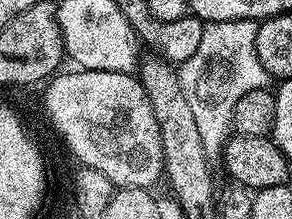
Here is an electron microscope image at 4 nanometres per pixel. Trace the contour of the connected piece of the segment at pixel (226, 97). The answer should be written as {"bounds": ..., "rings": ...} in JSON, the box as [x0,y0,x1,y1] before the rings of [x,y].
{"bounds":[178,21,269,159],"rings":[[[213,21],[202,26],[201,32],[198,34],[195,42],[195,50],[193,55],[189,55],[189,59],[185,59],[178,66],[179,82],[181,83],[181,91],[185,95],[185,99],[189,99],[189,108],[193,110],[193,120],[197,122],[197,131],[201,134],[201,147],[207,152],[208,158],[215,159],[222,154],[223,144],[227,142],[227,138],[232,136],[233,130],[231,120],[233,119],[233,107],[237,107],[237,99],[241,99],[241,95],[245,95],[248,91],[257,91],[258,89],[266,89],[269,85],[269,78],[265,67],[261,67],[261,59],[257,59],[257,47],[255,40],[257,39],[258,24],[254,21]]]}

